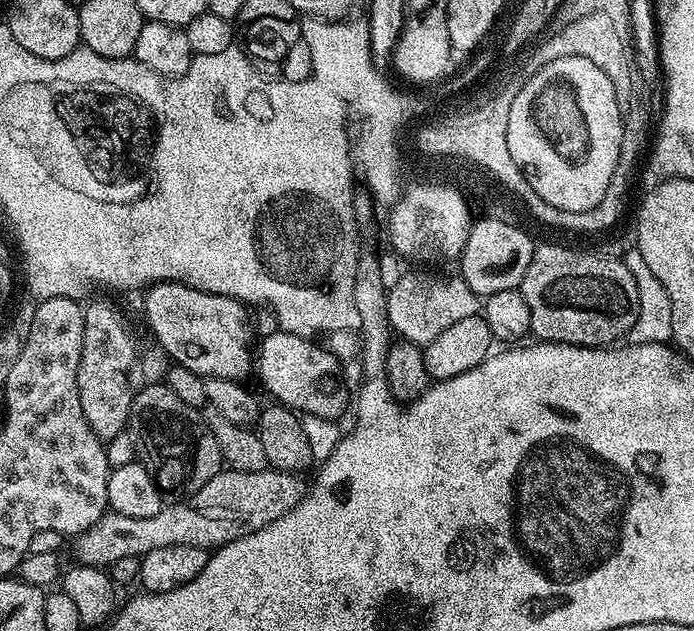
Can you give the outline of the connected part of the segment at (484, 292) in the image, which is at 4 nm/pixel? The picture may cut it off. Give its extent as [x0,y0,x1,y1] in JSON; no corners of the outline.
[458,218,533,298]

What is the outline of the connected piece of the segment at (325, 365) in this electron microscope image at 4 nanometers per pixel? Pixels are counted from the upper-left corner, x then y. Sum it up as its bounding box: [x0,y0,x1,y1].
[258,330,349,420]

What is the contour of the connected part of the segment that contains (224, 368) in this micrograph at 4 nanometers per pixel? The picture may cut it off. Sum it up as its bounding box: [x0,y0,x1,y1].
[143,284,254,382]

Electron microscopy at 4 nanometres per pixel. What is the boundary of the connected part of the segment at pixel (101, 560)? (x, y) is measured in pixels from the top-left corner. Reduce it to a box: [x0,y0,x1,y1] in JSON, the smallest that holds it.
[72,467,302,569]

